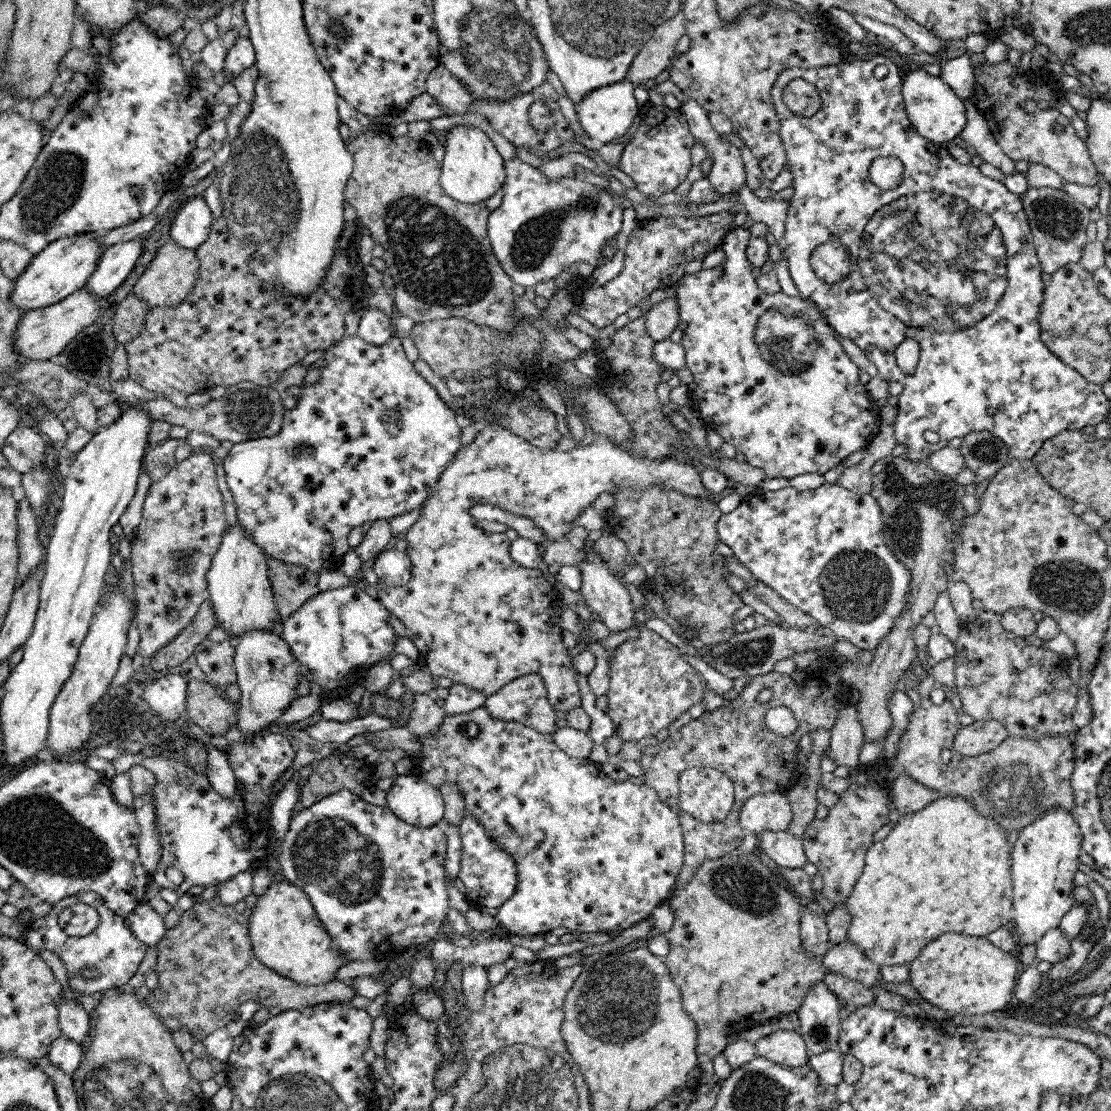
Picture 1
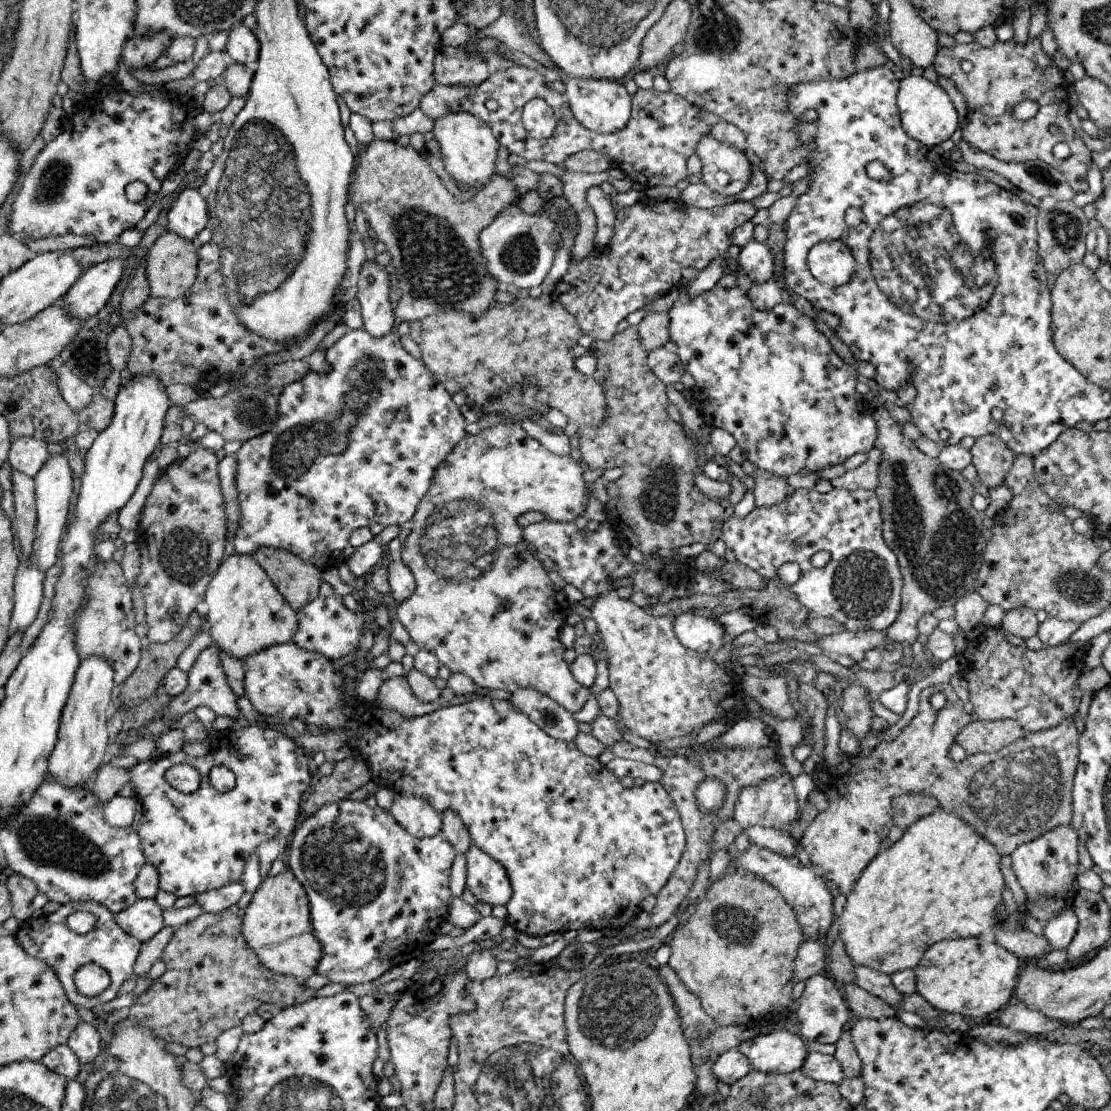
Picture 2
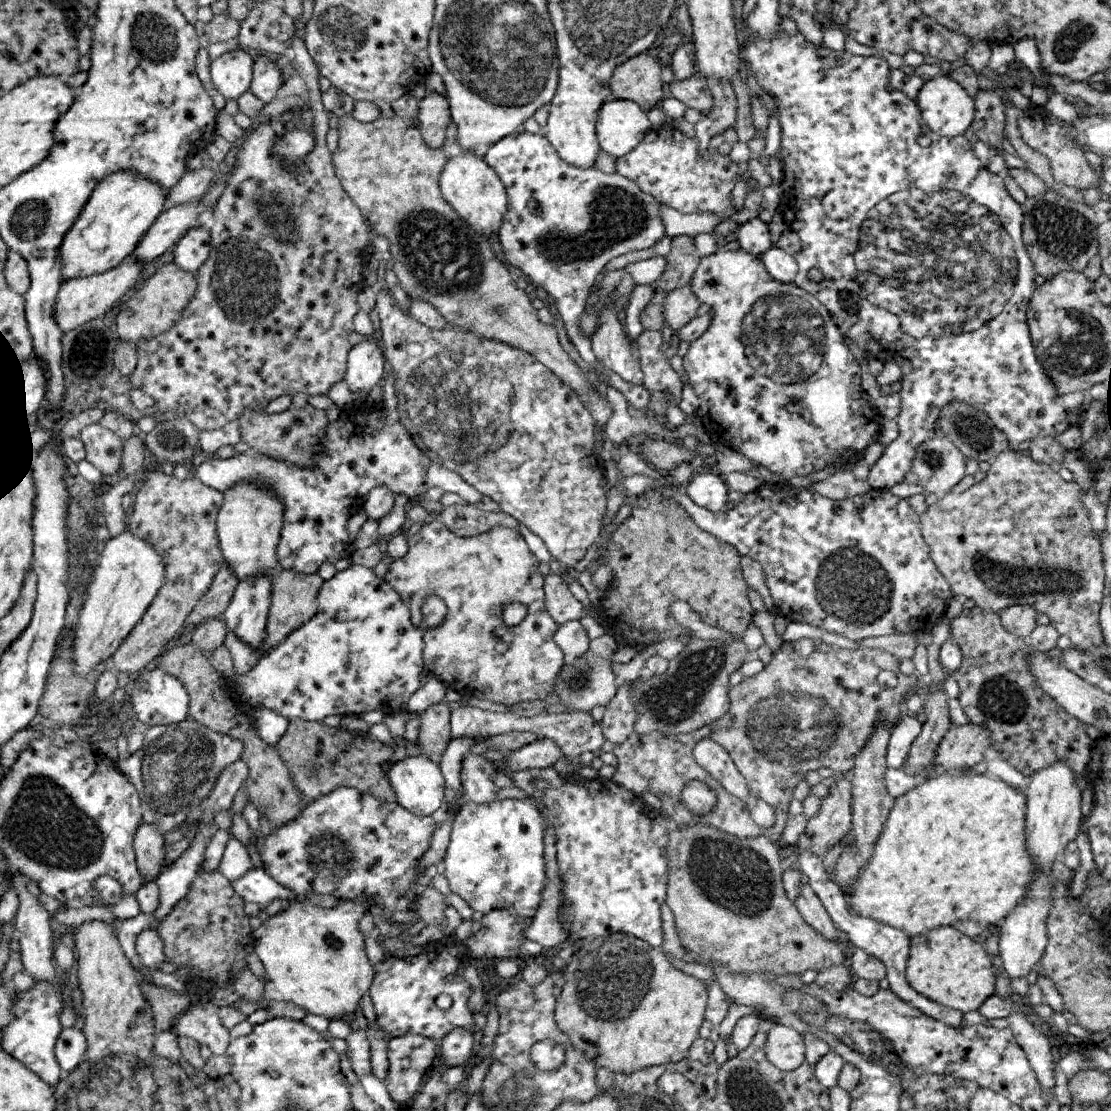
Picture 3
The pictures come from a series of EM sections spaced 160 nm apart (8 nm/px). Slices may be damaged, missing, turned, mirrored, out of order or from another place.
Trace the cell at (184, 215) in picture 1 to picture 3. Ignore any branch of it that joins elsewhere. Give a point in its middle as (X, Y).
(193, 250)

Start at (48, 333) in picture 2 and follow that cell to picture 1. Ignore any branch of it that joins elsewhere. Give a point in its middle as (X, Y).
(44, 333)

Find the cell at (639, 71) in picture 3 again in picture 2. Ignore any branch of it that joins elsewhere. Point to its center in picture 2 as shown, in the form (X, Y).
(672, 29)

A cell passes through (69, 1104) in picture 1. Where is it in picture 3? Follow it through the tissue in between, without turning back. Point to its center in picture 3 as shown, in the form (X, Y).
(32, 1038)

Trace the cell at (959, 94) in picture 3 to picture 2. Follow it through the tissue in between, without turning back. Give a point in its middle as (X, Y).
(927, 112)

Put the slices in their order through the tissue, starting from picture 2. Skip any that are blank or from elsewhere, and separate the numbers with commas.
2, 1, 3

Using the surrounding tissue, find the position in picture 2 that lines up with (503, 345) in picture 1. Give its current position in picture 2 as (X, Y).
(503, 345)

